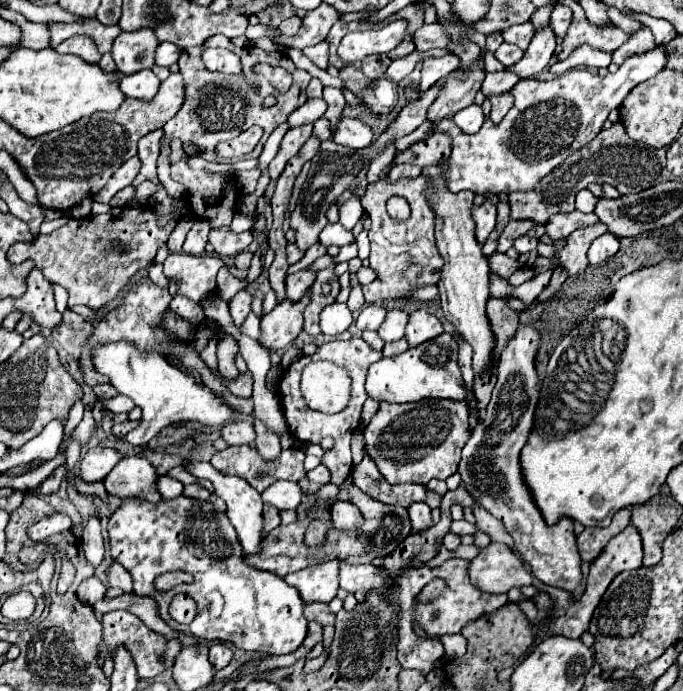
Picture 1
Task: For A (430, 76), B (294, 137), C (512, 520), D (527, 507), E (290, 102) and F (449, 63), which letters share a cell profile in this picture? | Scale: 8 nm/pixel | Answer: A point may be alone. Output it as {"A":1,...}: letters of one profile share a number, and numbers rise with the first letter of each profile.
{"A":1,"B":2,"C":3,"D":3,"E":4,"F":1}

